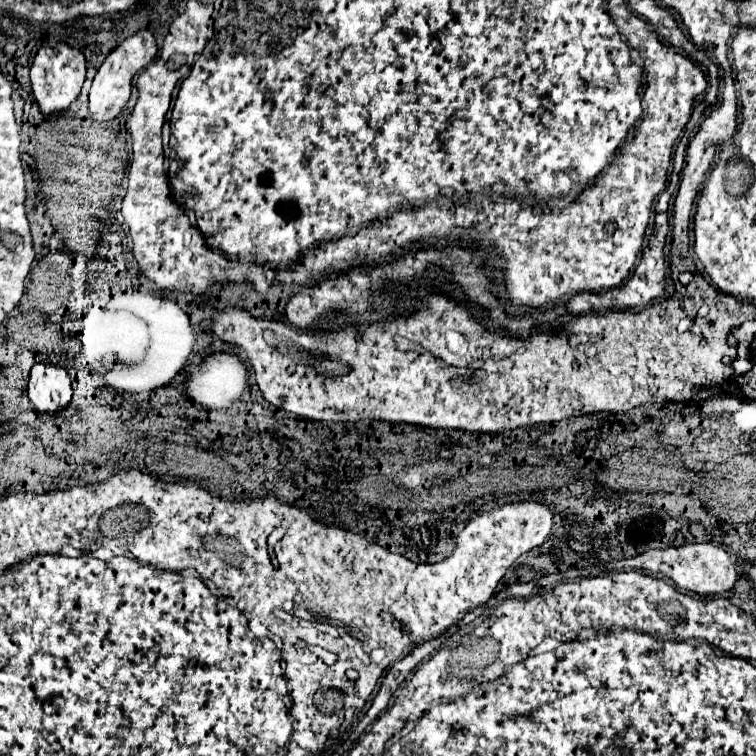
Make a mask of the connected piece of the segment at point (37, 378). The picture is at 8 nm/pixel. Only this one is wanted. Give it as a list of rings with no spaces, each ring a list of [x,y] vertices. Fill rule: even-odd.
[[[33,364],[27,394],[37,412],[59,412],[71,402],[71,378],[65,368]]]

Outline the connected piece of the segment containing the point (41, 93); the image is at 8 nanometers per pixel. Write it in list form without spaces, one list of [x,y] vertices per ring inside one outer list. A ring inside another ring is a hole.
[[[65,42],[39,48],[39,52],[33,60],[33,66],[31,66],[31,86],[33,86],[33,94],[35,94],[35,100],[41,108],[41,112],[45,116],[49,116],[53,112],[67,108],[79,96],[81,86],[85,82],[85,72],[87,72],[87,66],[85,66],[85,56],[81,50],[71,48]]]

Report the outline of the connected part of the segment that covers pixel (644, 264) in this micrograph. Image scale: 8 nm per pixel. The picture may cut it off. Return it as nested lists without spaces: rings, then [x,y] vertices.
[[[669,184],[667,190],[659,196],[657,200],[657,206],[655,206],[655,226],[653,226],[653,234],[651,234],[651,240],[647,244],[647,248],[643,250],[643,258],[641,262],[637,264],[633,276],[621,284],[619,288],[619,308],[629,308],[629,306],[647,306],[651,300],[655,298],[661,298],[665,294],[665,254],[663,254],[663,244],[665,244],[665,236],[669,232],[669,226],[667,226],[667,220],[669,220],[669,202],[671,202],[671,196],[675,192],[675,184]]]

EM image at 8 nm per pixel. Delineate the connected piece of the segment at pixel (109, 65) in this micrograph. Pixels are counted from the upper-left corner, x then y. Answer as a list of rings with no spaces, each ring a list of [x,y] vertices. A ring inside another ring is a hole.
[[[139,30],[137,34],[129,36],[115,50],[109,52],[105,62],[97,70],[97,74],[93,78],[91,92],[89,92],[89,112],[91,112],[93,120],[107,122],[107,120],[113,120],[123,110],[123,106],[127,104],[127,100],[131,96],[133,76],[141,68],[145,68],[155,58],[155,54],[157,54],[157,42],[155,42],[155,36],[149,30]]]

